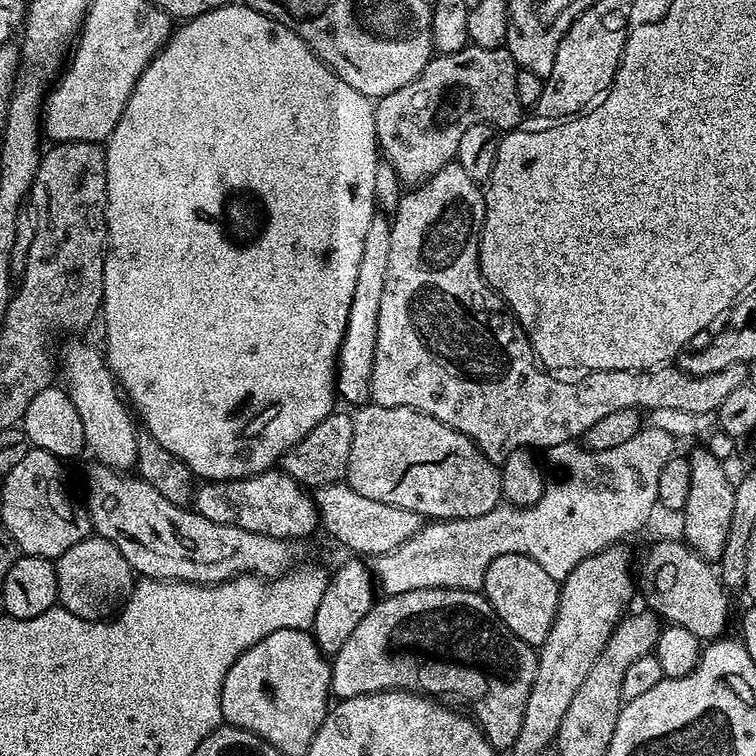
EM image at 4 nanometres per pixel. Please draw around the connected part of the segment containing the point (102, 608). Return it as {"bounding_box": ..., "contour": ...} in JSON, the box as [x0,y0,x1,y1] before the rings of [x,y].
{"bounding_box":[54,534,136,622],"contour":[[[95,534],[70,546],[54,563],[55,581],[58,585],[57,603],[67,615],[80,622],[95,622],[111,615],[132,591],[136,580],[132,567],[122,552],[109,539]]]}

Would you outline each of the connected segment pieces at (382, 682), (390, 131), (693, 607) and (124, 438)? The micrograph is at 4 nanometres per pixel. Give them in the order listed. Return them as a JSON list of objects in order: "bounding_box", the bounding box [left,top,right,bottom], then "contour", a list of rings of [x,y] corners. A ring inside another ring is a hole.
[{"bounding_box":[331,588,537,750],"contour":[[[427,588],[426,590],[410,590],[406,594],[397,596],[384,596],[373,603],[372,608],[354,626],[354,634],[346,638],[342,650],[338,650],[331,657],[332,666],[332,691],[331,695],[337,701],[349,700],[362,694],[371,692],[391,692],[393,690],[403,690],[405,692],[419,692],[431,698],[438,698],[441,704],[446,704],[450,708],[463,710],[467,715],[475,720],[476,724],[484,732],[492,745],[498,750],[511,749],[512,743],[518,738],[518,730],[522,730],[522,714],[526,714],[526,702],[532,693],[534,678],[536,677],[536,657],[537,649],[533,645],[522,642],[511,630],[498,618],[498,614],[490,606],[490,602],[480,592],[467,592],[461,588]]]},{"bounding_box":[375,46,522,186],"contour":[[[467,46],[458,50],[456,53],[436,54],[428,61],[428,65],[422,70],[422,74],[418,74],[418,78],[414,78],[414,82],[406,82],[406,86],[402,86],[402,90],[394,90],[394,94],[386,94],[379,97],[375,101],[376,109],[376,142],[379,151],[382,153],[383,159],[387,163],[392,164],[397,172],[397,177],[401,185],[419,186],[424,181],[429,180],[438,170],[442,170],[446,165],[456,160],[456,151],[458,150],[458,142],[462,142],[462,134],[466,134],[466,130],[470,130],[470,126],[475,124],[490,124],[497,130],[516,130],[521,127],[520,115],[522,109],[518,98],[516,97],[516,63],[507,47],[498,48],[478,48],[475,46]]]},{"bounding_box":[638,540,728,642],"contour":[[[660,540],[638,564],[638,588],[644,591],[649,609],[668,624],[677,624],[701,642],[721,639],[728,628],[728,596],[724,581],[709,561],[703,560],[687,544],[676,540]]]},{"bounding_box":[62,338,138,472],"contour":[[[80,338],[73,340],[76,340],[73,344],[65,346],[64,356],[62,352],[62,384],[78,410],[78,418],[82,418],[84,447],[89,453],[92,451],[91,459],[95,463],[105,464],[115,472],[135,469],[138,424],[116,383],[116,377],[108,369],[105,353],[99,347],[83,344]]]}]

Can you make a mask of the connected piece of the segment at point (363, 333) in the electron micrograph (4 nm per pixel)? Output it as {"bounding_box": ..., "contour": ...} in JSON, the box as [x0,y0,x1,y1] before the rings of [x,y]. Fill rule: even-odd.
{"bounding_box":[336,210,390,406],"contour":[[[377,210],[366,229],[366,242],[362,242],[362,262],[358,262],[358,282],[354,286],[354,298],[350,298],[350,318],[346,322],[346,334],[342,338],[340,358],[336,362],[336,394],[341,401],[359,406],[369,403],[370,378],[374,370],[374,346],[378,326],[378,302],[382,302],[382,290],[386,286],[386,269],[390,266],[389,213]]]}

